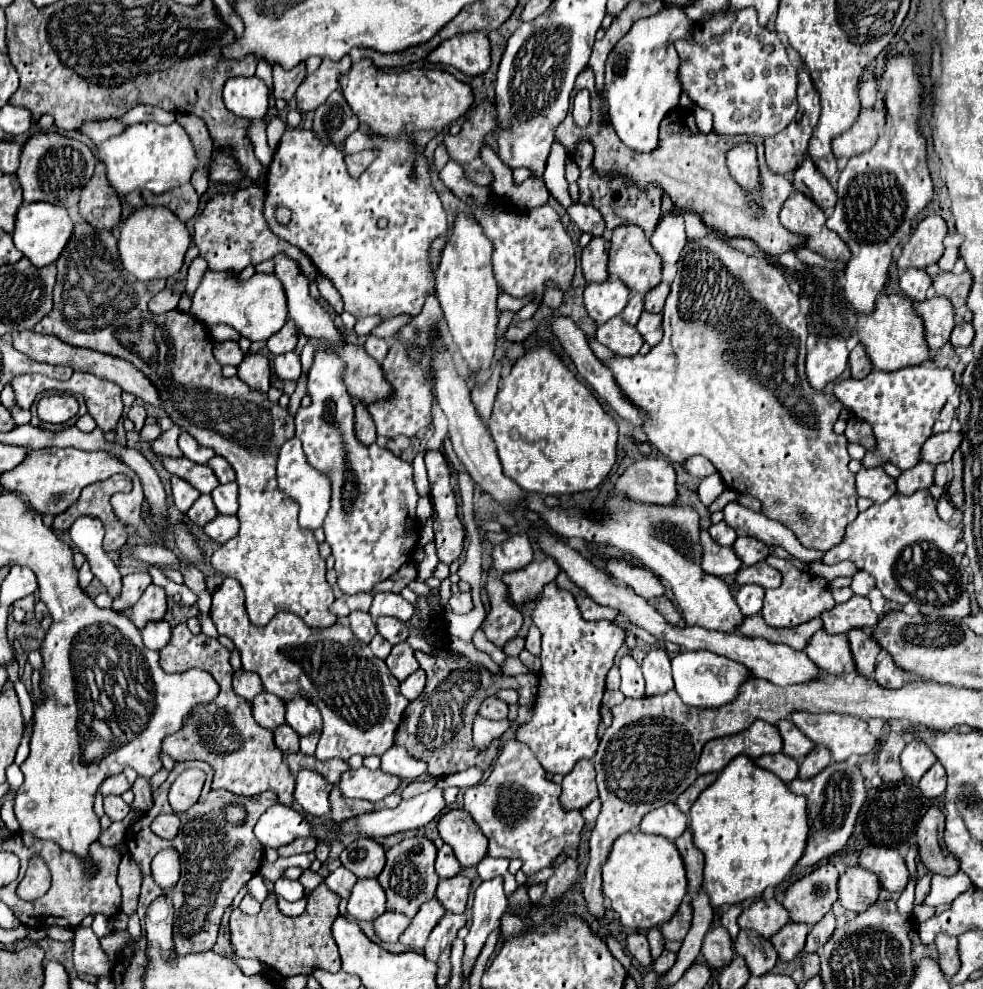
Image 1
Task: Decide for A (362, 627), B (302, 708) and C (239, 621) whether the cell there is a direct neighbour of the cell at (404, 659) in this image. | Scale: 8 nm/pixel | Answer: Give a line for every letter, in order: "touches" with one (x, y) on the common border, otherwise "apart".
A: apart
B: apart
C: touches (391, 672)

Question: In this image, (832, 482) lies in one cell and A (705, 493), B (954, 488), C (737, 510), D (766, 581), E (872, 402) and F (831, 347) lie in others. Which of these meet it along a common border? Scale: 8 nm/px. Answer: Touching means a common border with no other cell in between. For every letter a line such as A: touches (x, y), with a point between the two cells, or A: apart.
A: touches (722, 479)
B: apart
C: touches (793, 533)
D: apart
E: touches (839, 399)
F: touches (807, 378)

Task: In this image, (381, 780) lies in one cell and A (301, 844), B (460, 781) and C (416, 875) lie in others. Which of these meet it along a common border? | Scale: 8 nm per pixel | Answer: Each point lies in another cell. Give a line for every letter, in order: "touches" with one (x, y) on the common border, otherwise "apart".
A: apart
B: apart
C: apart

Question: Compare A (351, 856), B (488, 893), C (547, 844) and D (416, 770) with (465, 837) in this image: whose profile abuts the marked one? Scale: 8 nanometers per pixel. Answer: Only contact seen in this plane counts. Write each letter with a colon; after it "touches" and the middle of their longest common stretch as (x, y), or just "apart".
A: apart
B: apart
C: touches (477, 826)
D: apart

